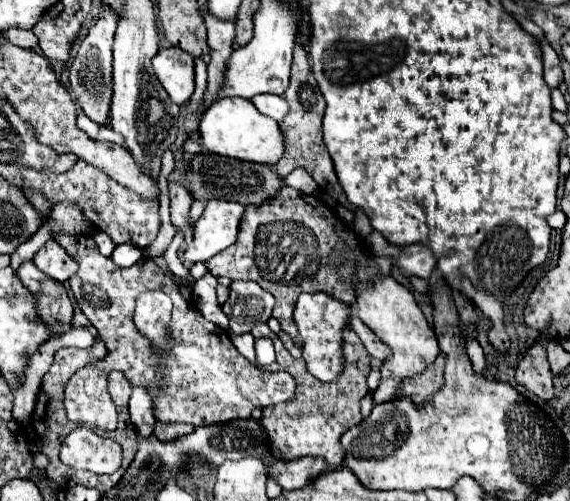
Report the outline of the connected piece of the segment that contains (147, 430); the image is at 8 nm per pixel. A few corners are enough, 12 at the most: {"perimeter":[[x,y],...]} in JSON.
{"perimeter":[[132,387],[128,411],[138,433],[150,437],[156,419],[148,391]]}

